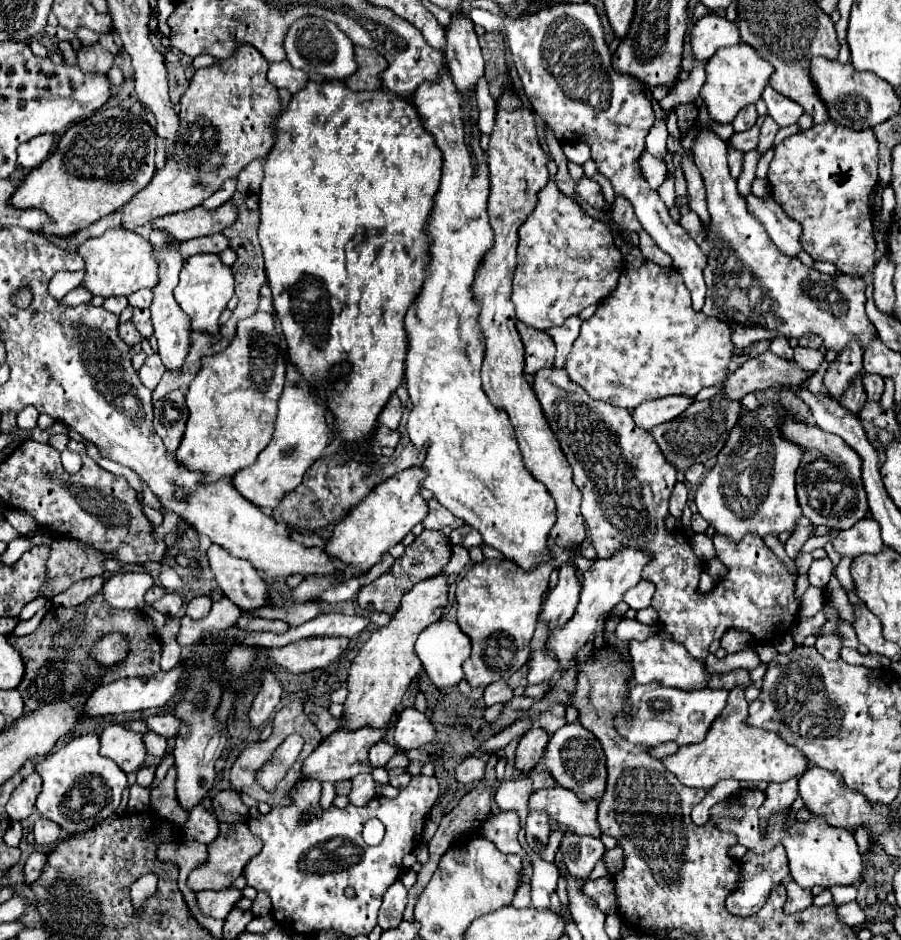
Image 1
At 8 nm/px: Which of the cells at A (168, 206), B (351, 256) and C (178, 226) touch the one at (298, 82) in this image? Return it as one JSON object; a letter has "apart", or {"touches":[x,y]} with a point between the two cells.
{"A":{"touches":[269,79]},"B":{"touches":[301,88]},"C":"apart"}

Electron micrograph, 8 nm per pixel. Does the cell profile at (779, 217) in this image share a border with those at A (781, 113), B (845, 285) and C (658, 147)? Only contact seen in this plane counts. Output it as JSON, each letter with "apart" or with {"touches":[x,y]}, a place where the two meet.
{"A":"apart","B":{"touches":[766,232]},"C":"apart"}

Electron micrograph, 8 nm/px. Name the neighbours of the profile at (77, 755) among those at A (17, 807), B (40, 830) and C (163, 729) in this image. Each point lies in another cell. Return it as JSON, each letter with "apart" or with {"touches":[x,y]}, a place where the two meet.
{"A":{"touches":[40,789]},"B":{"touches":[52,820]},"C":"apart"}

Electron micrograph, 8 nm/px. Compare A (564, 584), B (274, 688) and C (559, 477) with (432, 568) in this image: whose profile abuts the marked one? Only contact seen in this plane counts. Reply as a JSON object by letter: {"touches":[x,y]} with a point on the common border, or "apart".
{"A":"apart","B":"apart","C":"apart"}

